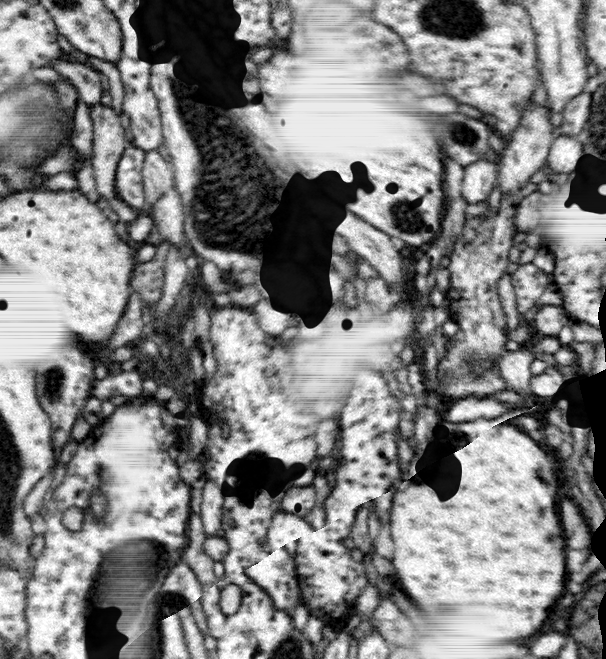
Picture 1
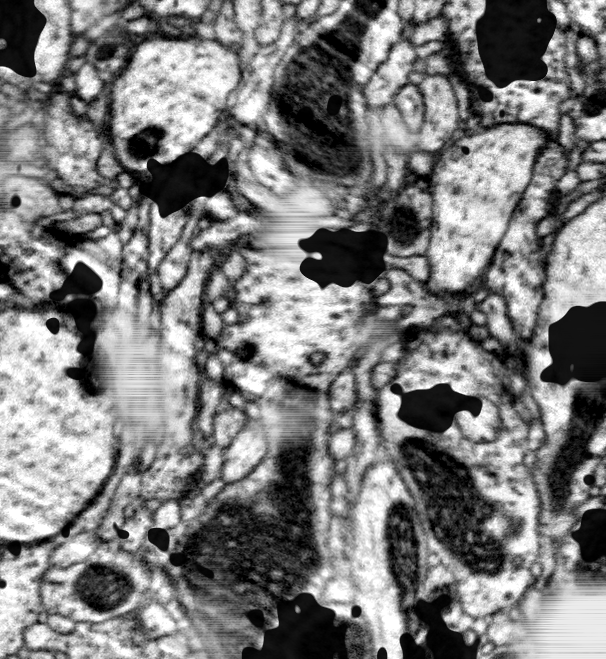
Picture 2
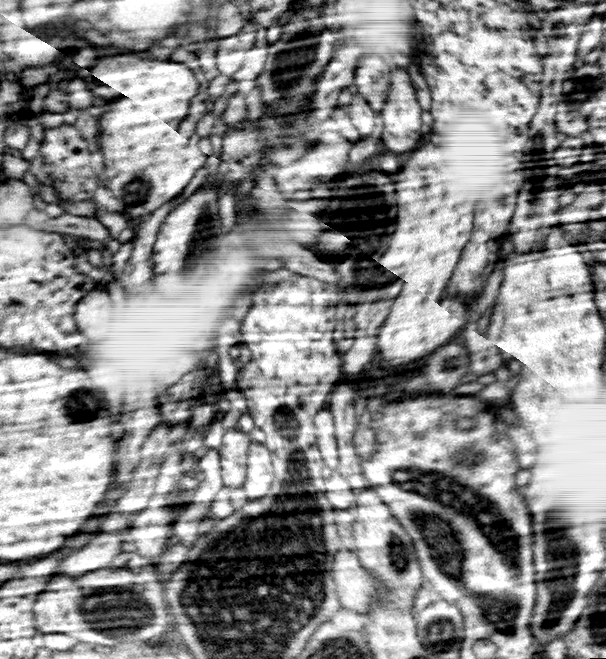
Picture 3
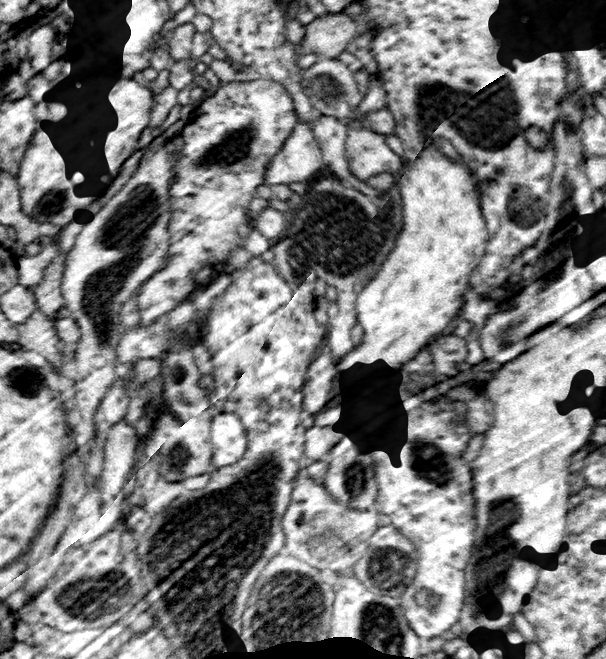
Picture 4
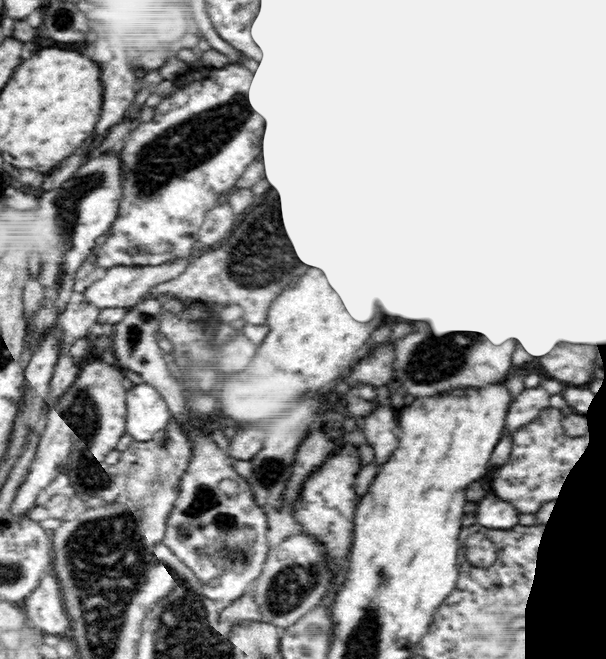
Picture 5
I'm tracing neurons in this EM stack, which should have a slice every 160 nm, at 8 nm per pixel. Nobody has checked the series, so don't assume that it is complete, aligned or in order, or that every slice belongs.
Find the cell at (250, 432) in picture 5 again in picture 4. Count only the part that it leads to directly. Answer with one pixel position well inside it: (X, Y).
(319, 442)

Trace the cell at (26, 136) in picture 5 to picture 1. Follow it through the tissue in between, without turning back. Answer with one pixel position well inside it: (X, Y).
(378, 164)

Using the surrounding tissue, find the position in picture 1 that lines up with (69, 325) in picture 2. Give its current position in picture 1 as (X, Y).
(485, 409)

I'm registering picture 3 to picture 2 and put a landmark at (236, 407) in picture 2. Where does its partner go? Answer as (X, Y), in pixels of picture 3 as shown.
(249, 438)

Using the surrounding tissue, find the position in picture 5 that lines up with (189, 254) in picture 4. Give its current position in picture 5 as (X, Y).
(141, 240)

